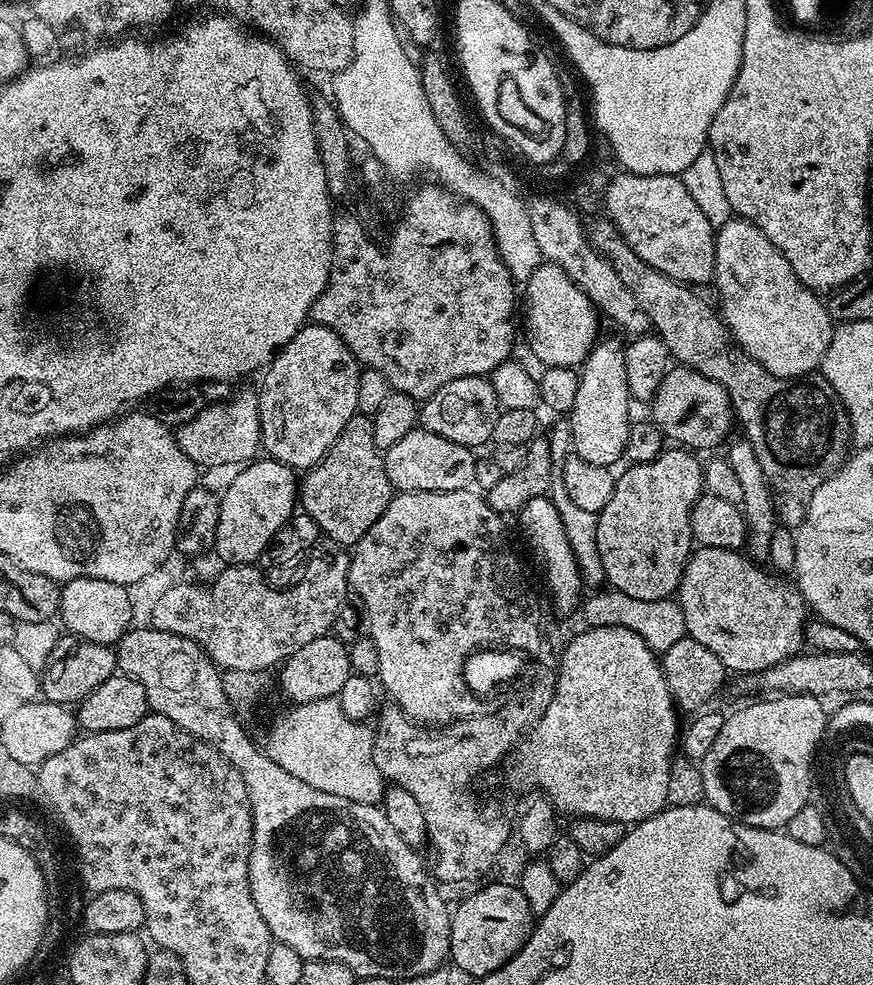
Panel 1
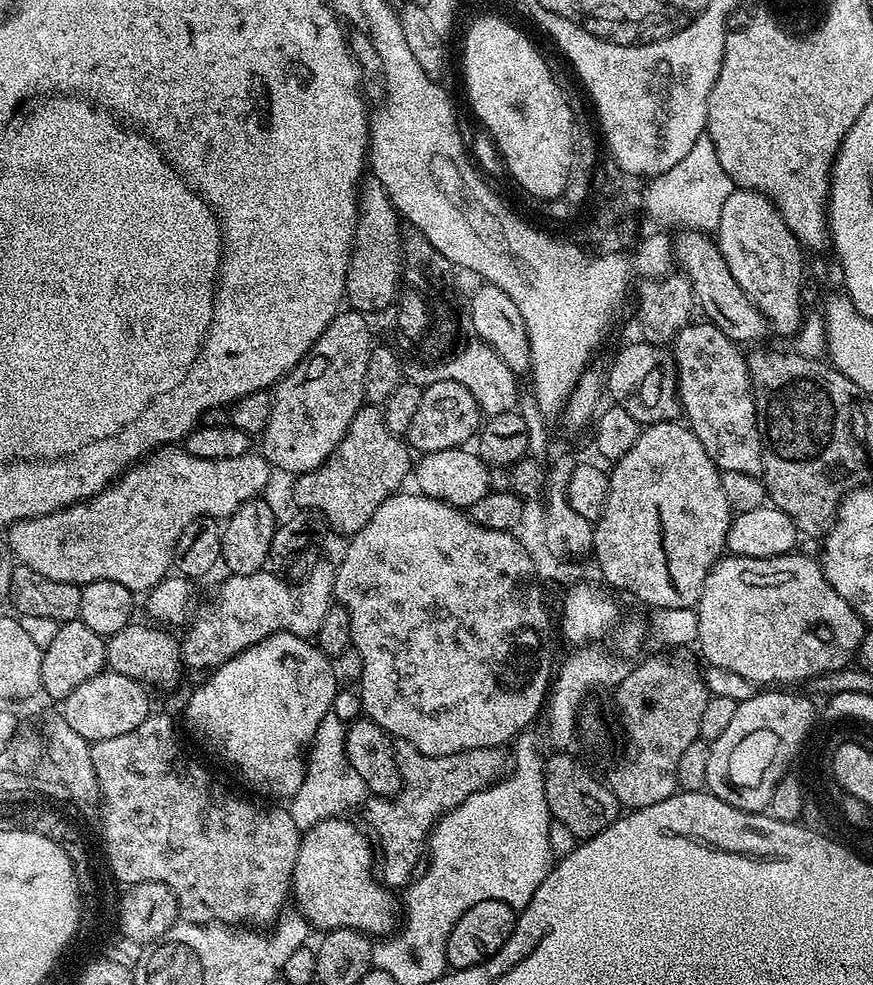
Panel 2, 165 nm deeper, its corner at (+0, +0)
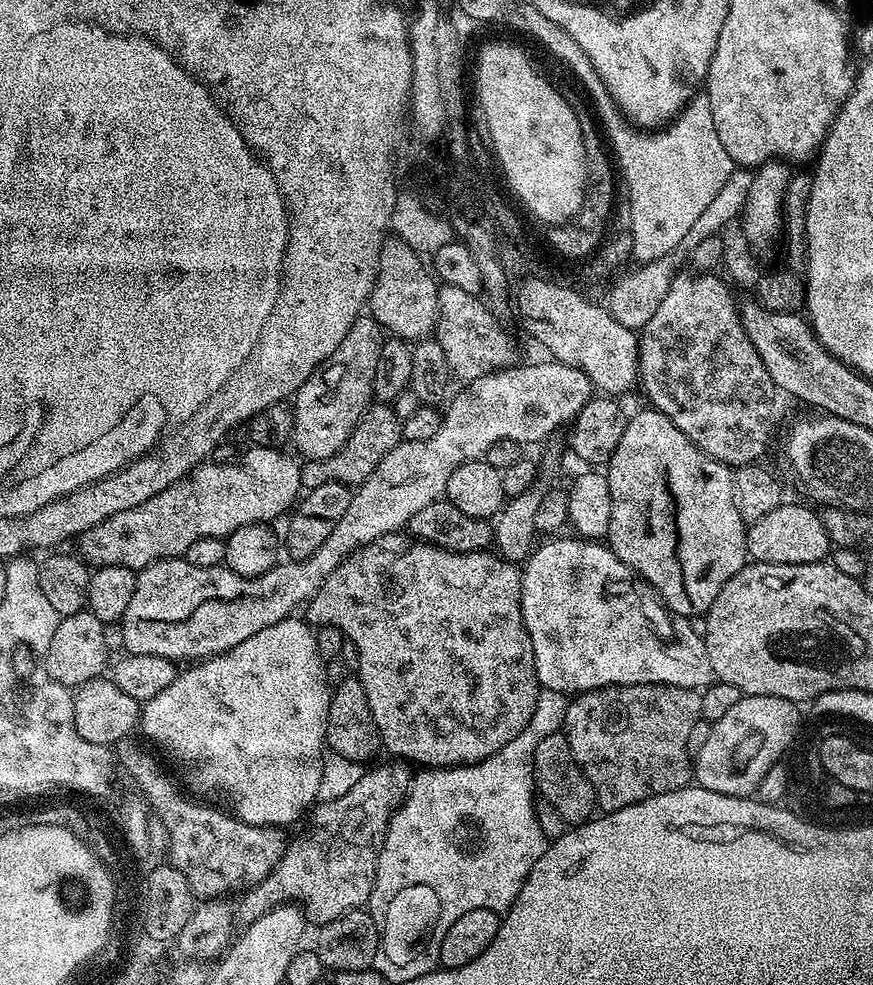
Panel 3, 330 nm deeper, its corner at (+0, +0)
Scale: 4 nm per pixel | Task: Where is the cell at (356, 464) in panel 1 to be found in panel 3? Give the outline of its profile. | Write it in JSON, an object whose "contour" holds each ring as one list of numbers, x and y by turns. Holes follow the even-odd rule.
{"contour":[[373,402,368,405,360,421,354,426,350,438,346,438,346,442,335,454,330,458,322,458,321,460,305,459,303,463,300,464,300,483,305,489,317,488,326,482,338,482,339,484,347,484,349,486,359,486,374,470,374,466,378,466,378,462,382,462,382,458,386,458,386,454,390,454,390,450,394,450,394,446,399,444,401,439,402,422,396,416,395,407]]}

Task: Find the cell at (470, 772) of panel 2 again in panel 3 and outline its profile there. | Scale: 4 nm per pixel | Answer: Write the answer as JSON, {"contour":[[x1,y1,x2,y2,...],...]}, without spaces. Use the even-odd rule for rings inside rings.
{"contour":[[404,762,392,763,396,764,369,767,362,774,362,778,358,778,358,783,346,794,342,794,342,798,325,800,311,809,312,821,309,822,308,829,293,840,291,837,290,843,285,847,283,858,276,863,276,869,261,884,249,887,243,893,245,896,240,908,238,904,239,919,241,916,244,922,251,922,275,904,299,902,306,906,307,915,316,916,317,925,323,926,342,914,363,909,367,905,376,877,376,859,380,853,380,844,384,840,384,831,388,828,388,817,403,801,410,787,409,765]]}

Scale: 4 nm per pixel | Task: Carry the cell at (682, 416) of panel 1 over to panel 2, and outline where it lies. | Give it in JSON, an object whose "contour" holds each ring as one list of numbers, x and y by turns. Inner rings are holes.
{"contour":[[628,344,612,360,612,365,606,368,606,392,612,404,622,406,630,418,637,420,641,426,657,424,663,420,676,420,681,415,680,395,676,392,676,360,667,347,659,344]]}

